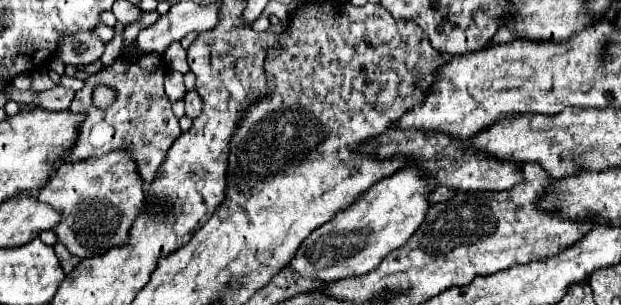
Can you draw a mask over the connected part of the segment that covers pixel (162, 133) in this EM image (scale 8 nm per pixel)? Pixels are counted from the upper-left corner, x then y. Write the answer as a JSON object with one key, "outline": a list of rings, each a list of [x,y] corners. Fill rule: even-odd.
{"outline":[[[139,53],[135,57],[117,57],[113,65],[101,67],[101,71],[89,75],[85,79],[85,87],[75,93],[69,111],[79,113],[85,117],[85,121],[77,129],[77,139],[73,143],[73,149],[59,157],[53,163],[53,169],[65,165],[65,163],[79,163],[89,157],[103,157],[109,151],[127,151],[131,159],[137,165],[137,171],[145,185],[153,183],[153,177],[161,163],[167,157],[169,147],[173,141],[181,135],[179,119],[171,111],[171,103],[163,91],[163,79],[165,79],[167,63],[163,61],[161,53]],[[133,69],[133,79],[131,79]],[[95,83],[107,83],[117,89],[117,101],[107,109],[101,111],[93,105],[91,93]]]}

